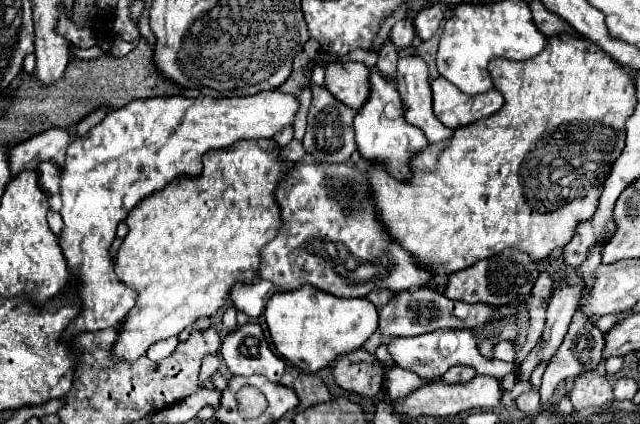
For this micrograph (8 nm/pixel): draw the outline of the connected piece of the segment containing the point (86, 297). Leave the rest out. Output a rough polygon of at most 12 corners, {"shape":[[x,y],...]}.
{"shape":[[162,95],[110,111],[60,169],[58,243],[80,315],[136,305],[108,253],[202,155],[294,123],[298,99]]}

